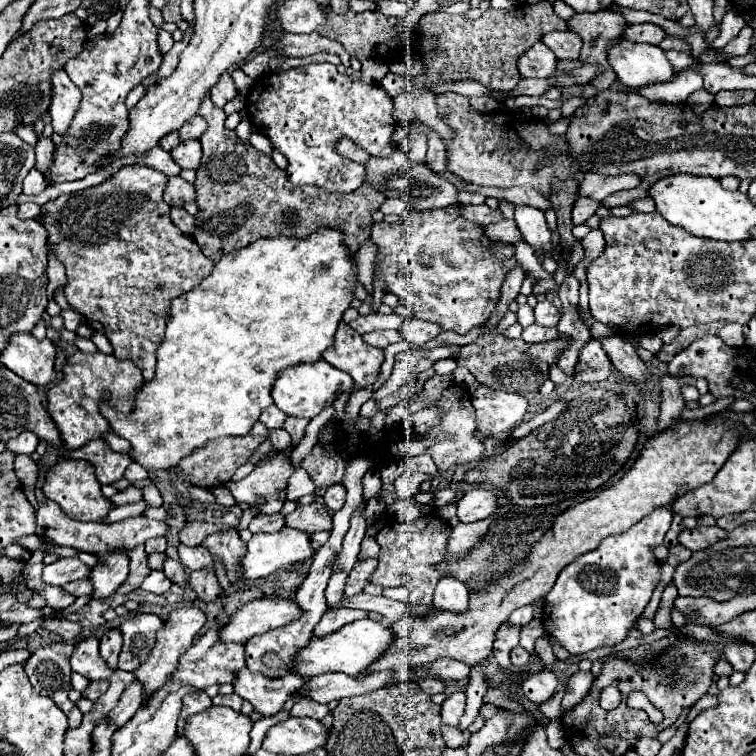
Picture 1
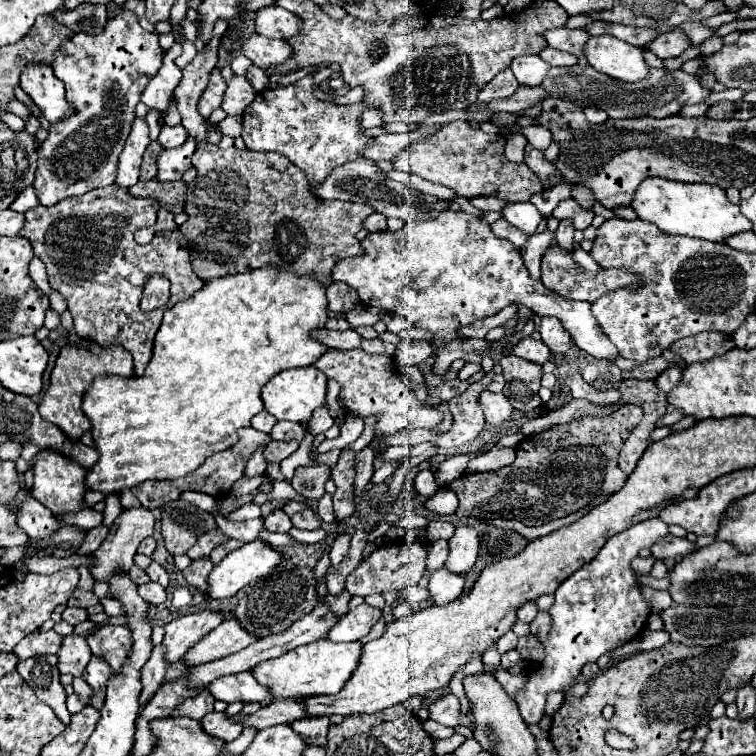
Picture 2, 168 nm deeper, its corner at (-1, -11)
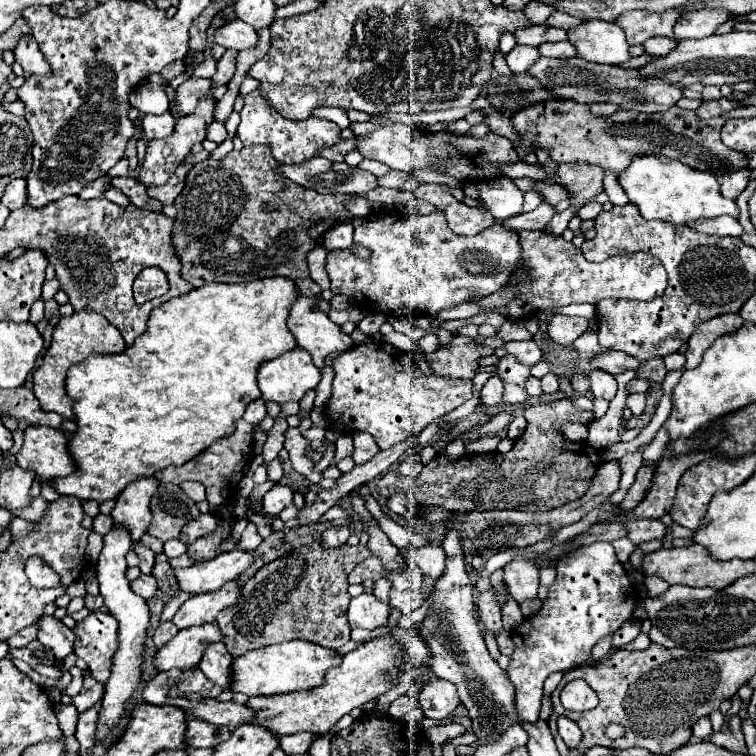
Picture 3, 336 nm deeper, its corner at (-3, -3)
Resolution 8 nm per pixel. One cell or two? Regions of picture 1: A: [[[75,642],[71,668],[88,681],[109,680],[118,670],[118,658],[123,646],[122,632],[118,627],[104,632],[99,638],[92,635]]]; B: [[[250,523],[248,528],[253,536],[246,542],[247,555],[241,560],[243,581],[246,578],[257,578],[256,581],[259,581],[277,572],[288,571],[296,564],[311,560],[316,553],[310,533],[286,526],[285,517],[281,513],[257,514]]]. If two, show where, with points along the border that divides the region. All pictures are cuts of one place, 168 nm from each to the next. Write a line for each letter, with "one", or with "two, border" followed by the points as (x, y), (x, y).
A: two, border (99, 638), (99, 653), (109, 664), (116, 667)
B: two, border (285, 526), (283, 525), (276, 531), (260, 532), (253, 535)

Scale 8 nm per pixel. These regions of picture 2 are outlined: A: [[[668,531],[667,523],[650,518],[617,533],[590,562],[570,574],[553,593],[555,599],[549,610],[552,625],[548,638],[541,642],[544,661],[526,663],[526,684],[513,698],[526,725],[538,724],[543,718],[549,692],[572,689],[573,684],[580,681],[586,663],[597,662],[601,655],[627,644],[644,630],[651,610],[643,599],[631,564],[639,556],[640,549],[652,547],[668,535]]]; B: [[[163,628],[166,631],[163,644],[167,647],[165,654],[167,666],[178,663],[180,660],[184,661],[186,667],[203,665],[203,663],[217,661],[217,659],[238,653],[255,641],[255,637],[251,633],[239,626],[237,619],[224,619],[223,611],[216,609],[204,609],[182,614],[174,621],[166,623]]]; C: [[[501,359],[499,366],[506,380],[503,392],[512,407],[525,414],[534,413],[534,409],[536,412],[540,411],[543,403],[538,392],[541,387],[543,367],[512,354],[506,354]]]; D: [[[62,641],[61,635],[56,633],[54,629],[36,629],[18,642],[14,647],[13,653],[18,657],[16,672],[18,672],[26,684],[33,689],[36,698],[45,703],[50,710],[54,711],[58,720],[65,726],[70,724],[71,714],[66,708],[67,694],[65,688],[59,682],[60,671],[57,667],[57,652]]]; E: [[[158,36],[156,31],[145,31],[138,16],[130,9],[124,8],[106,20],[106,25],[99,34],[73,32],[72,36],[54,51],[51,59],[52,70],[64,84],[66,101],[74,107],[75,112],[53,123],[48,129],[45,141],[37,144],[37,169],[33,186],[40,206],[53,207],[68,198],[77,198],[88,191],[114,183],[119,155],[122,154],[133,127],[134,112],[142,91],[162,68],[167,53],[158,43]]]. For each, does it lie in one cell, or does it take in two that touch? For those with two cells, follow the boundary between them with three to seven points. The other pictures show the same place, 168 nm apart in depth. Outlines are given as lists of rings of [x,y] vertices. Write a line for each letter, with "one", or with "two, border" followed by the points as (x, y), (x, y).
A: one
B: two, border (224, 620), (204, 634), (182, 656), (182, 659)
C: one
D: two, border (56, 654), (39, 654), (19, 660)
E: one

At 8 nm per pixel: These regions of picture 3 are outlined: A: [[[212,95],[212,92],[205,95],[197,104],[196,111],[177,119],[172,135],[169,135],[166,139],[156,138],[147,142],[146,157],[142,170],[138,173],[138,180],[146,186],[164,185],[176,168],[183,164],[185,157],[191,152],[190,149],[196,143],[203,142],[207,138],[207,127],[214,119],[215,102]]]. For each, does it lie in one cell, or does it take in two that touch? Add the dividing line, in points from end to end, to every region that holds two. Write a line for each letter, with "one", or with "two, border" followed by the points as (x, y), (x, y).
A: one

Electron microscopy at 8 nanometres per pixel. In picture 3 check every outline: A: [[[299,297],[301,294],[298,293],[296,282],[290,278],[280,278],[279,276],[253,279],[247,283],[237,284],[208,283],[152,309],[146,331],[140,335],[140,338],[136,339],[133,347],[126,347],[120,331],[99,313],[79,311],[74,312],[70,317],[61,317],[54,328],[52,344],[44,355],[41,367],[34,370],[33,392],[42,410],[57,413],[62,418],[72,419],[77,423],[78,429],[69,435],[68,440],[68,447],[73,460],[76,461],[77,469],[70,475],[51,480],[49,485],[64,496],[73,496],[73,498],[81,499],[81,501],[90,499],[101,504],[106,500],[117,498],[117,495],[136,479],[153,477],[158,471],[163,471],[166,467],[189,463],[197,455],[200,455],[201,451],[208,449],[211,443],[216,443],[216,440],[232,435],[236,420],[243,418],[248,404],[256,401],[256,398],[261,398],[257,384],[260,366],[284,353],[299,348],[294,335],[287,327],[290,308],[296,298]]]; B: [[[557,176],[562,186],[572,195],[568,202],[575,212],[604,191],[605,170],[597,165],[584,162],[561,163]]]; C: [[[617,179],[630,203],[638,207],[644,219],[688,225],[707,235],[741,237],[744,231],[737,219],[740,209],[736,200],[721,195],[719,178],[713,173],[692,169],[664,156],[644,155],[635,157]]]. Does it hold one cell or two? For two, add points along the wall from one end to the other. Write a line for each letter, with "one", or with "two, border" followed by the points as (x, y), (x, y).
A: two, border (127, 347), (113, 354), (91, 354), (66, 372), (65, 390), (72, 400), (75, 419)
B: one
C: two, border (736, 218), (724, 214), (714, 218), (703, 218), (687, 224)

